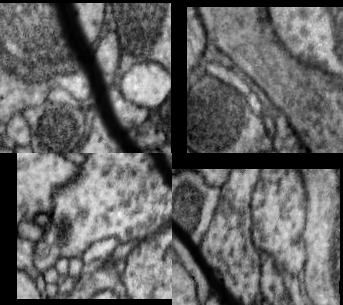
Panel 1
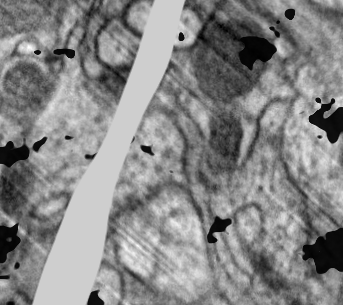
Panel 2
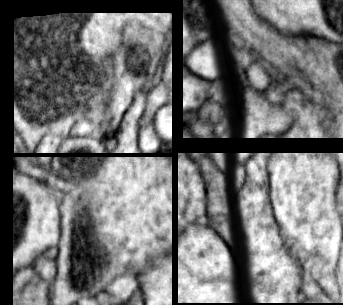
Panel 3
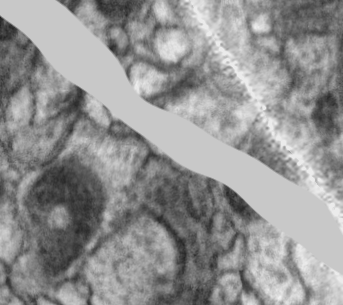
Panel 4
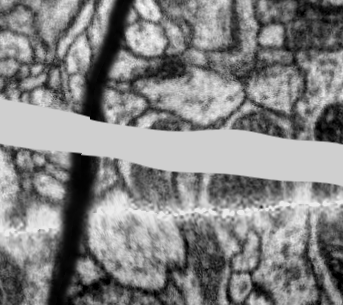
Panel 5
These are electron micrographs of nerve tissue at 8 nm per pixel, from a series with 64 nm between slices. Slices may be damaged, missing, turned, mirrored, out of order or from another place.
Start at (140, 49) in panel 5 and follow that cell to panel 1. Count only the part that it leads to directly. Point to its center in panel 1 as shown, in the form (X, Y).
(148, 84)

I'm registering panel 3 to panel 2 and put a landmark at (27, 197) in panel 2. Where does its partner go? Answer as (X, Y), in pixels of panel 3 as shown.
(95, 272)

